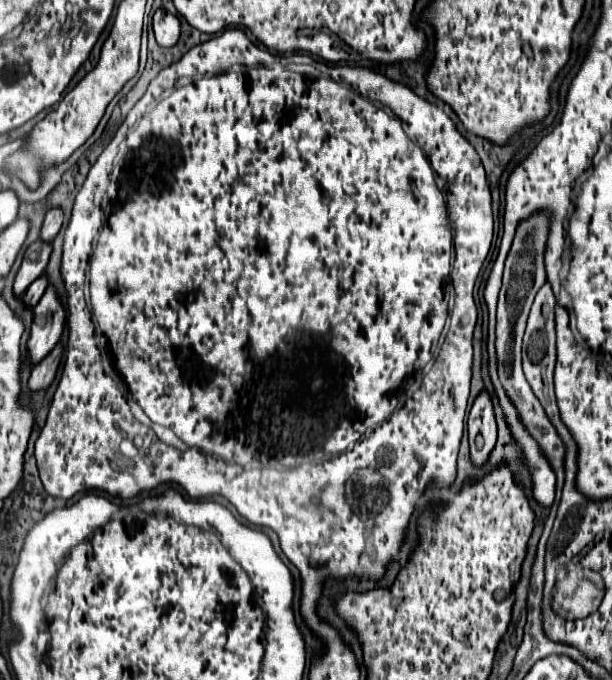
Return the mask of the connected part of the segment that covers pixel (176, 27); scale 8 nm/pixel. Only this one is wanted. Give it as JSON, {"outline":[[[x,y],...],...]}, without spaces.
{"outline":[[[159,8],[153,16],[153,32],[155,32],[155,40],[159,46],[163,48],[171,48],[177,44],[179,40],[179,30],[181,30],[181,24],[179,24],[179,18],[165,12],[163,8]]]}

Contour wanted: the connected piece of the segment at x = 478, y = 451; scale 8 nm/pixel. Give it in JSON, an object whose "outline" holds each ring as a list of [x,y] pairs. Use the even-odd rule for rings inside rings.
{"outline":[[[481,392],[469,412],[467,418],[467,432],[469,432],[469,448],[471,448],[471,462],[475,466],[483,466],[495,448],[497,442],[497,426],[495,414],[491,406],[491,398]]]}

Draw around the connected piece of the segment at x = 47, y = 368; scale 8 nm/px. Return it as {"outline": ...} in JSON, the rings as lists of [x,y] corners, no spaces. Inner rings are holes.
{"outline":[[[57,344],[57,346],[53,348],[53,352],[49,354],[49,358],[45,358],[43,362],[39,362],[39,364],[33,368],[31,378],[29,378],[29,382],[27,382],[27,388],[29,388],[31,394],[35,394],[35,392],[39,392],[39,390],[45,390],[45,388],[53,382],[55,372],[57,372],[57,368],[59,368],[61,352],[63,352],[63,346]]]}

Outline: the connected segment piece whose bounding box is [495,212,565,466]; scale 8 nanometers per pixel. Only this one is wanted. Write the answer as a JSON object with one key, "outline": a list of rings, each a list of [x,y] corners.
{"outline":[[[545,212],[535,214],[533,218],[521,222],[517,228],[513,248],[507,256],[505,262],[505,274],[503,274],[503,286],[499,292],[499,306],[497,306],[497,328],[495,328],[495,350],[497,350],[497,372],[499,372],[499,382],[505,388],[505,394],[509,396],[511,404],[517,408],[519,418],[525,428],[533,434],[537,444],[541,446],[543,454],[549,458],[551,466],[563,466],[563,442],[557,436],[555,428],[551,426],[549,418],[545,416],[539,400],[535,398],[533,390],[529,388],[523,372],[521,372],[521,340],[525,332],[525,322],[529,308],[533,304],[535,294],[539,288],[545,284],[545,266],[543,266],[543,250],[545,250],[545,240],[549,232],[549,218]]]}

